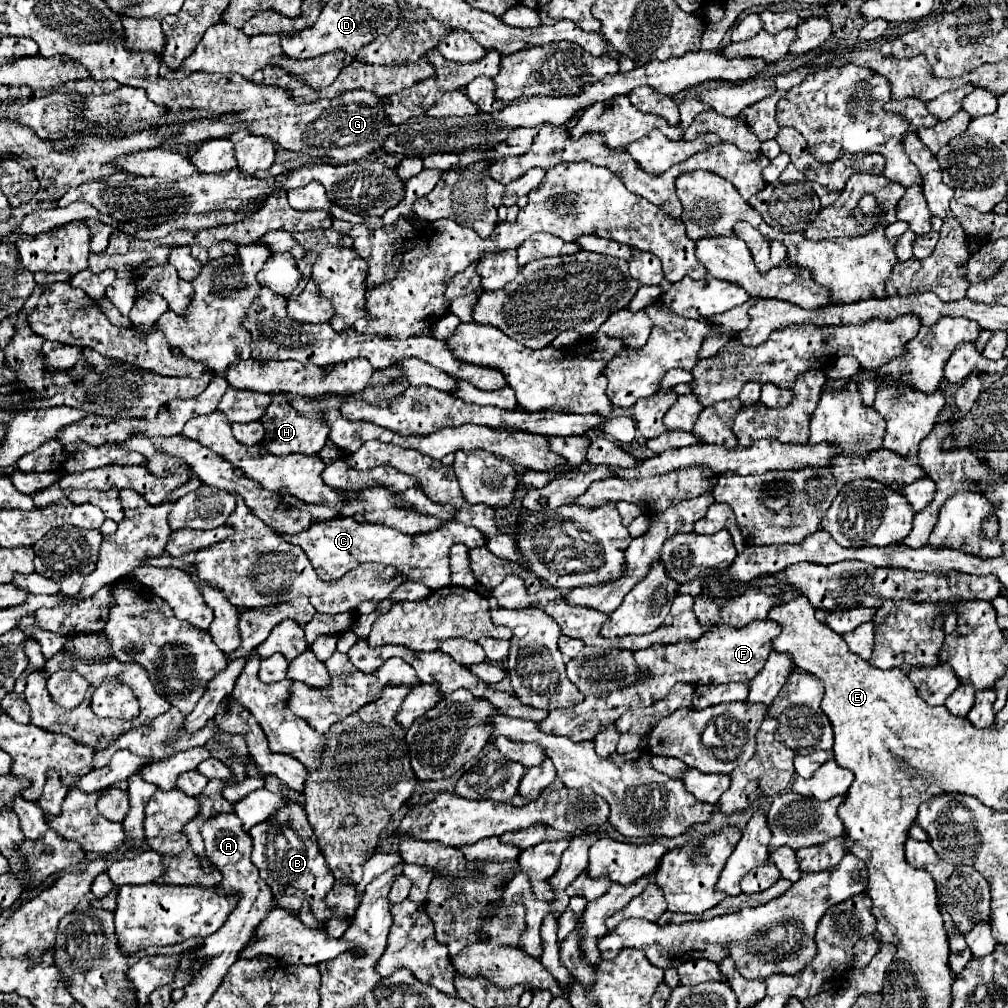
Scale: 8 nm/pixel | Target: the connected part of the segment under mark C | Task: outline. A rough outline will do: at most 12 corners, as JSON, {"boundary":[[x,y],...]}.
{"boundary":[[456,520],[424,534],[312,522],[296,536],[324,580],[358,564],[396,566],[430,590],[451,585],[450,548],[486,546]]}

